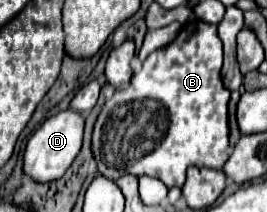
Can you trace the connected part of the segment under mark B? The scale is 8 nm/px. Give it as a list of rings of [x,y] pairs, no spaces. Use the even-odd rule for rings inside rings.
[[[193,21],[183,25],[177,39],[167,47],[153,51],[139,73],[133,75],[131,85],[125,91],[117,91],[99,113],[93,127],[93,157],[99,173],[115,181],[121,175],[149,175],[161,179],[167,187],[183,187],[185,171],[189,165],[223,169],[231,155],[229,147],[229,125],[227,125],[227,103],[229,91],[221,81],[223,45],[217,35],[217,25]]]

